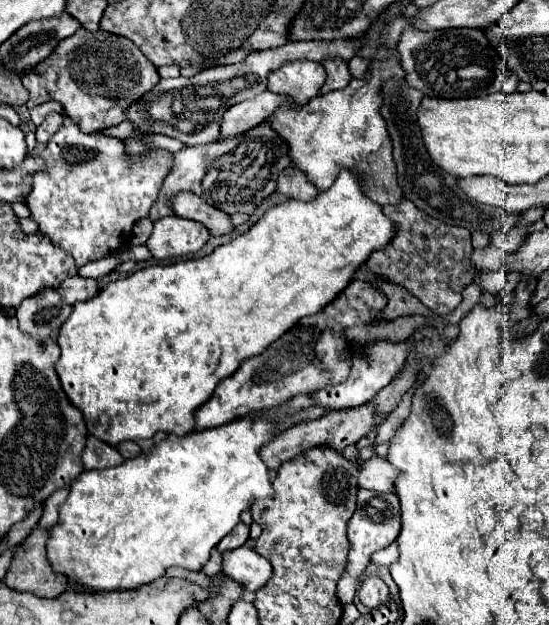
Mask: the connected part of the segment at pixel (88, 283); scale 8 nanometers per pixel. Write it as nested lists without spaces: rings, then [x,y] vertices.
[[[69,277],[61,283],[61,287],[57,289],[61,293],[61,297],[73,305],[77,301],[87,301],[87,299],[93,299],[99,291],[99,285],[95,279],[85,279],[85,277]]]

